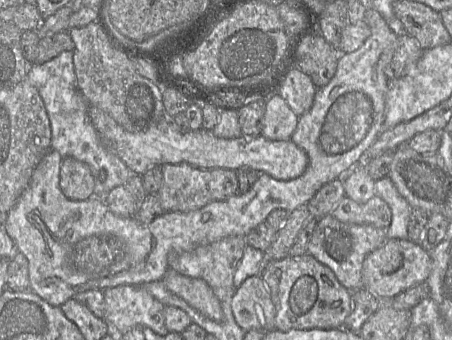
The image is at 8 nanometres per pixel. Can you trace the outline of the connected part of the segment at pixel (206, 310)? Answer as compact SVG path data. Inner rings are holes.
M169 268L161 281L167 290L207 318L216 322L223 320L221 303L204 280L181 275Z

